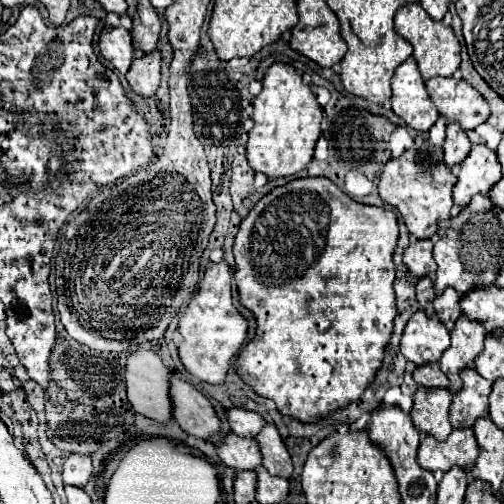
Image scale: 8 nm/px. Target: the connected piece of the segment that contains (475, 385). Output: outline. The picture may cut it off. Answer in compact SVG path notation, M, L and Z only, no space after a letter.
M474 369L462 371L464 387L454 393L454 401L450 405L450 423L454 429L472 427L476 419L486 417L488 411L488 395L492 383L488 379L482 379Z

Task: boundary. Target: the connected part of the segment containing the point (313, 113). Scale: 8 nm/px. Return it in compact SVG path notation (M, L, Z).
M274 63L266 71L262 85L262 93L252 103L254 127L248 133L246 145L248 165L254 173L264 173L268 179L296 175L312 161L314 147L320 137L322 109L316 101L316 95L308 85L302 83L302 77L290 65Z

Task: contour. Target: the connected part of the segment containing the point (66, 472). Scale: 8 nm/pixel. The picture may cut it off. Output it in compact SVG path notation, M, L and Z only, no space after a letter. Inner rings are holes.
M68 455L62 467L62 479L66 485L84 487L92 475L92 461L88 455Z

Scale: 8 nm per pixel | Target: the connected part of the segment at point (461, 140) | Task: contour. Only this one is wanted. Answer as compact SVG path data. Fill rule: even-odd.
M450 123L446 127L446 141L444 141L444 163L454 169L456 165L460 165L466 155L470 153L472 143L468 141L466 133L460 129L458 123Z

